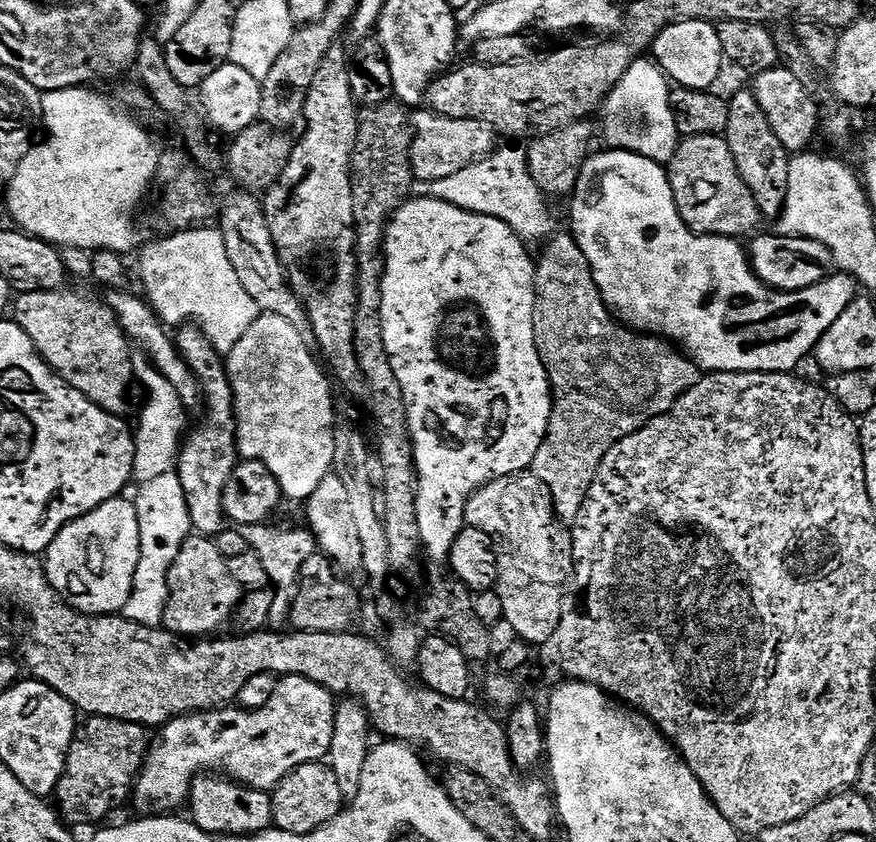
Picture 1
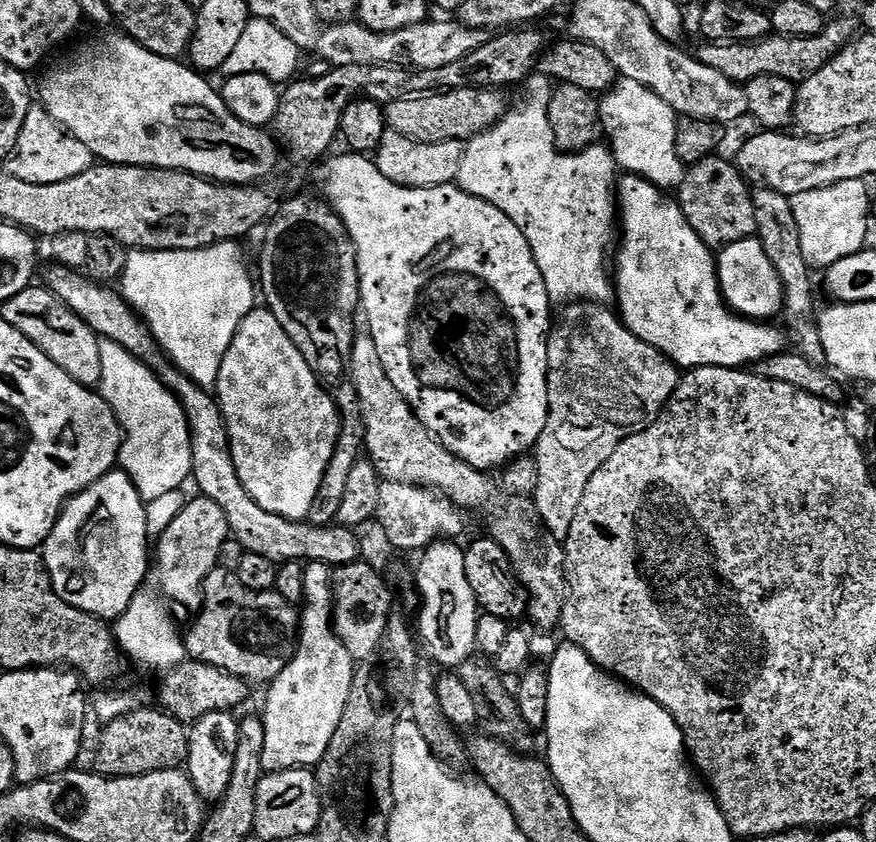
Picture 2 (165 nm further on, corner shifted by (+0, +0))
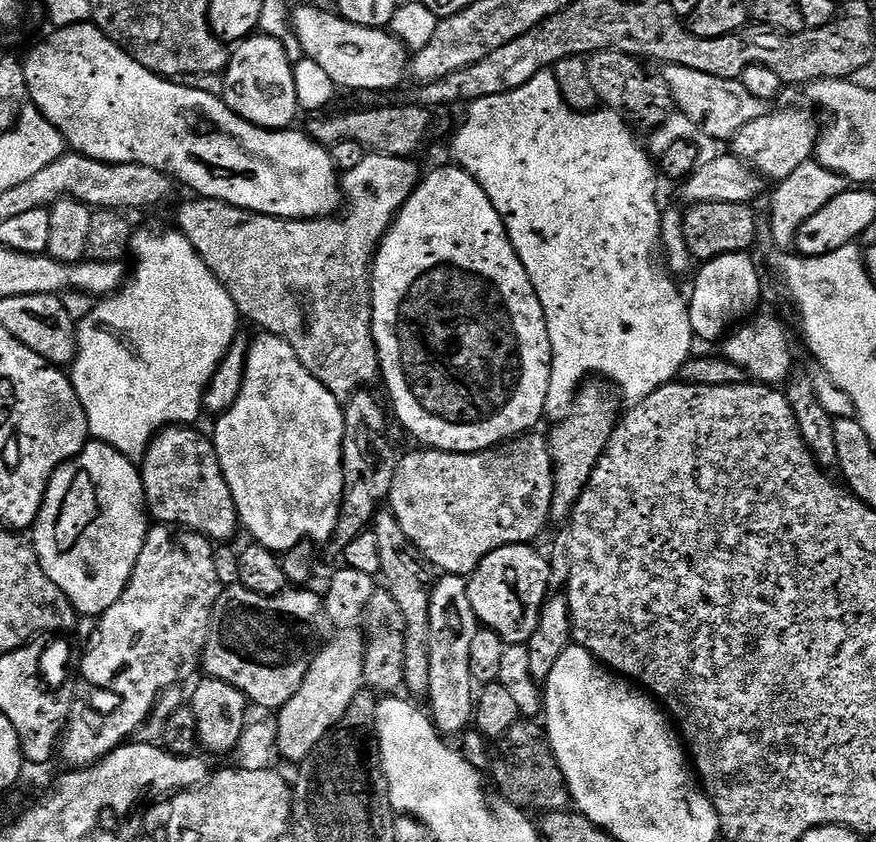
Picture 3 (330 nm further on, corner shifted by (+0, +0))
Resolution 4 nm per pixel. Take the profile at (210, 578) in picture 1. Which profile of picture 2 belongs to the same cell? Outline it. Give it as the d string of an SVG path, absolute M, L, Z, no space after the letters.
M216 567L204 579L200 613L192 624L188 636L183 637L188 655L193 660L218 666L232 676L251 682L253 685L267 685L282 670L296 651L300 634L300 614L295 603L279 591L255 592L246 590L238 582L235 572Z

